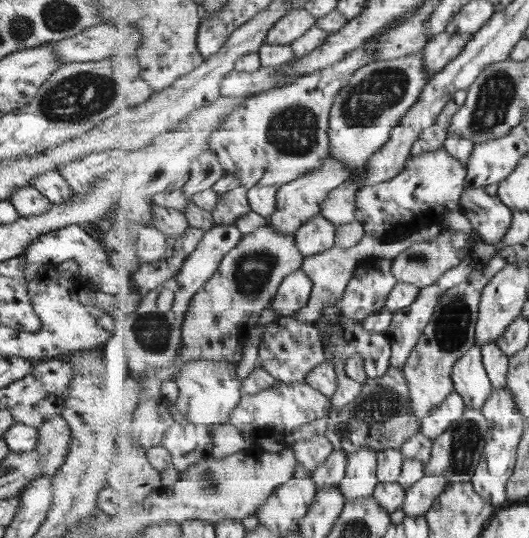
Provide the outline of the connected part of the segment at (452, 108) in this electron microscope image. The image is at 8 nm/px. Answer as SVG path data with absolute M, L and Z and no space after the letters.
M460 91L454 95L453 99L443 108L436 122L430 128L426 128L420 138L414 142L412 152L410 152L411 157L444 147L450 135L449 128L452 126L452 119L467 101L467 94L466 91Z

